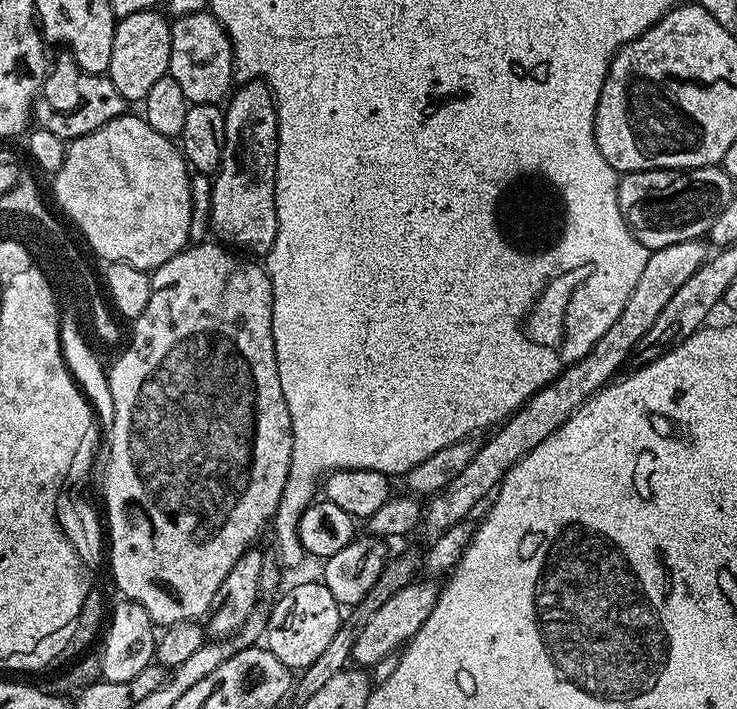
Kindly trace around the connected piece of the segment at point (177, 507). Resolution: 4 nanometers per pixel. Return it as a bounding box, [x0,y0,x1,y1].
[103,242,292,626]

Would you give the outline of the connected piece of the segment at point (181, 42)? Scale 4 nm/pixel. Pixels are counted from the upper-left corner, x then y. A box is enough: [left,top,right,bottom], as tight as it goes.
[168,10,234,104]

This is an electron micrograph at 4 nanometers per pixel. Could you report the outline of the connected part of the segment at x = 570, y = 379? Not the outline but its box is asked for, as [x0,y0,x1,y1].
[422,239,710,534]

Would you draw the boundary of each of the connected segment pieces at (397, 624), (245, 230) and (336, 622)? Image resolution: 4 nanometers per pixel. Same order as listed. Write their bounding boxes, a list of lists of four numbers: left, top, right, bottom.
[[350,578,440,670],[211,80,278,254],[266,582,342,670]]

